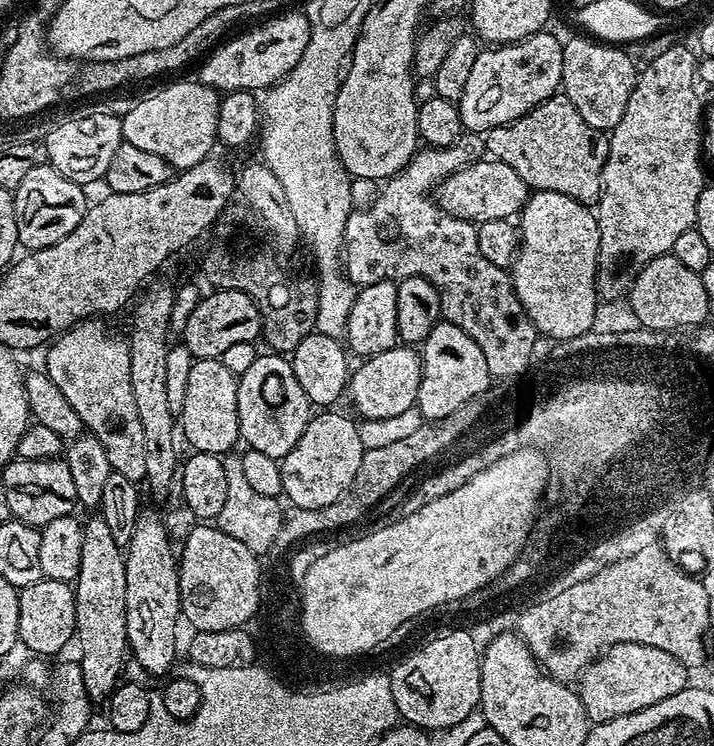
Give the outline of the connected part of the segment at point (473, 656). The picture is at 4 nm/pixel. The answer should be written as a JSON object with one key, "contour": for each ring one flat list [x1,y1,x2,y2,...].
{"contour":[[466,627,444,632,404,656,387,673,397,713,415,728,447,730,480,707,482,652]]}

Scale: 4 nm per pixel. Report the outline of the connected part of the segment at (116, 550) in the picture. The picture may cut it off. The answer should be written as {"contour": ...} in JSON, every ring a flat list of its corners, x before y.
{"contour":[[93,515,84,524,82,538,82,555,79,562,79,574,74,581,73,592,75,594,75,624,76,643,80,650,78,663,82,672,83,685,90,699,94,702,105,701,112,695,121,679,121,672,124,666,124,656,128,654,128,640,126,632,126,570,125,553,114,540,114,534,110,526,100,515]]}

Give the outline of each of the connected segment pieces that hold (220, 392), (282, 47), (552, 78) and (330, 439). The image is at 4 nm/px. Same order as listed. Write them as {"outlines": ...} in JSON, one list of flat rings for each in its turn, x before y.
{"outlines":[[[218,358,211,360,193,359,190,378,186,382,186,398,178,414,178,428,188,439,189,449,223,457,231,453,240,440,238,426,237,376,230,374]],[[303,11,282,12,261,19,255,26,244,30,249,32,241,31,236,34,241,36,233,35,211,49,199,65,200,83,215,88,221,94,227,94,252,92,256,88,267,90,288,76,290,70,298,66,298,58,302,58,306,42,310,42,310,22]],[[541,30,512,44,497,44,477,51,458,102,461,125,467,131,469,128,472,132,483,134,494,126,522,118,546,98,557,95,562,78,563,49,561,37]],[[336,410,317,411,308,421,306,430,302,430,302,438,298,438,294,450,290,450,290,454,286,454,280,461,283,495,288,496,287,503,289,505,308,508,328,506,330,503,338,501,343,491,354,481,365,451,360,437,360,429,357,421,352,421,350,417,343,416,340,412,332,411]]]}

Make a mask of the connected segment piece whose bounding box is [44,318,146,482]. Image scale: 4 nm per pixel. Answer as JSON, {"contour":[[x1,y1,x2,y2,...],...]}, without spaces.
{"contour":[[101,319,81,321,48,347,46,375,78,414,83,427,101,442,110,466,122,478,140,482,146,474,146,445,130,378,129,345,114,336]]}

